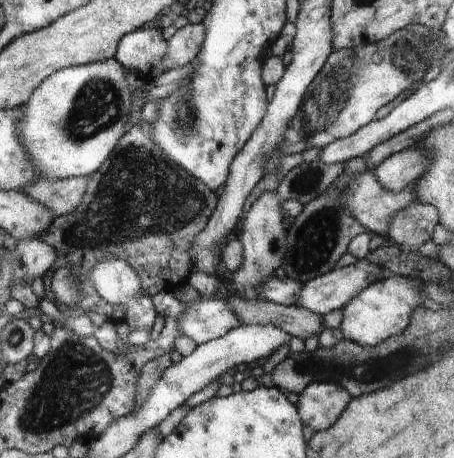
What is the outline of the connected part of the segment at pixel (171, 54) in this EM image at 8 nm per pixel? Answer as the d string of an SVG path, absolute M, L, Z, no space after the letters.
M202 22L187 24L185 27L176 30L176 33L168 40L169 51L163 60L165 69L174 66L182 67L194 61L200 53L204 38L205 27Z

